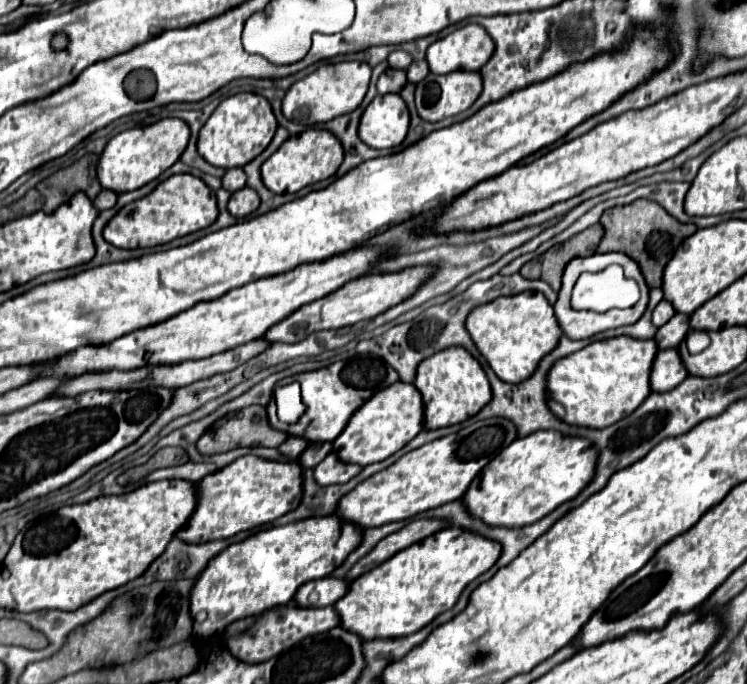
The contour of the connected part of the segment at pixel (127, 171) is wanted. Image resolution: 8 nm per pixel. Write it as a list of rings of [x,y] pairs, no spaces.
[[[164,118],[150,126],[140,126],[120,132],[106,144],[100,156],[96,168],[98,180],[102,188],[114,190],[116,194],[138,190],[144,184],[158,178],[172,164],[176,164],[180,160],[180,154],[184,152],[184,146],[188,146],[188,140],[190,140],[190,128],[180,118]]]

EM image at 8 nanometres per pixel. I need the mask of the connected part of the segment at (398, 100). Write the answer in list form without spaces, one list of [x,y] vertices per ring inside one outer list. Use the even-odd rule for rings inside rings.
[[[400,94],[376,96],[364,110],[358,136],[376,150],[388,150],[404,142],[410,128],[410,112]]]

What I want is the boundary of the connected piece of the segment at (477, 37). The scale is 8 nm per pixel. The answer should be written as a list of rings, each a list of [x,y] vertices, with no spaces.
[[[466,24],[430,44],[426,62],[434,74],[454,70],[480,70],[494,54],[494,42],[478,24]]]

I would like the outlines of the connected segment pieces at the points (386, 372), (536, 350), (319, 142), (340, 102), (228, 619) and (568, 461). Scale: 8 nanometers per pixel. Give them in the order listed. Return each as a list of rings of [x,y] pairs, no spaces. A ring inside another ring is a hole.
[[[354,356],[350,360],[334,362],[314,372],[296,374],[294,378],[302,386],[306,412],[298,424],[278,424],[278,428],[290,436],[300,436],[308,442],[334,442],[334,438],[340,436],[340,430],[344,430],[344,426],[348,424],[348,418],[352,418],[352,414],[360,410],[360,406],[364,406],[364,402],[368,402],[368,398],[372,398],[376,390],[384,390],[384,386],[392,386],[392,382],[400,380],[396,370],[378,356]]]
[[[540,292],[502,296],[490,304],[474,308],[466,320],[466,330],[498,378],[516,384],[530,378],[540,360],[550,354],[562,338],[560,324],[554,316],[554,306]]]
[[[306,130],[298,136],[290,136],[278,152],[274,152],[262,164],[262,180],[266,188],[274,194],[294,194],[314,182],[326,180],[336,174],[340,164],[344,162],[342,142],[328,130]]]
[[[338,62],[338,64],[324,64],[318,70],[314,70],[310,76],[294,82],[290,90],[286,92],[282,100],[282,112],[290,122],[302,124],[302,126],[314,126],[324,124],[336,116],[348,114],[356,110],[370,84],[372,68],[366,62]]]
[[[332,514],[262,530],[244,542],[228,546],[208,564],[192,590],[192,614],[202,610],[208,612],[208,618],[202,622],[202,626],[196,626],[194,632],[198,636],[214,636],[224,632],[224,626],[240,618],[258,616],[264,610],[288,604],[300,586],[310,580],[326,578],[338,566],[342,566],[344,560],[360,546],[362,536],[364,528],[340,522],[340,518]]]
[[[544,430],[544,432],[534,432],[526,438],[518,438],[510,446],[506,446],[482,472],[478,482],[474,480],[468,492],[464,494],[464,504],[468,512],[490,526],[528,526],[532,522],[538,522],[544,518],[544,514],[550,514],[556,510],[556,506],[576,498],[588,482],[592,482],[592,470],[596,470],[596,450],[588,446],[588,438],[576,438],[576,436],[566,436],[556,430]]]

